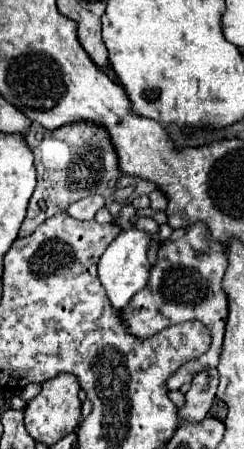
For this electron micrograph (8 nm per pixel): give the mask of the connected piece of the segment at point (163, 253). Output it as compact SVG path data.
M196 221L184 229L176 229L170 235L170 239L160 247L158 263L150 271L150 281L146 289L134 295L130 305L122 309L122 321L126 323L126 329L140 339L152 337L154 333L170 325L178 325L190 319L198 319L210 329L212 333L210 349L202 357L182 365L180 371L176 371L168 379L170 391L180 389L184 383L190 383L196 373L218 365L226 317L228 317L228 301L226 301L226 293L222 291L222 277L224 277L226 265L228 265L228 259L226 259L224 247L212 241L210 229L204 221Z

